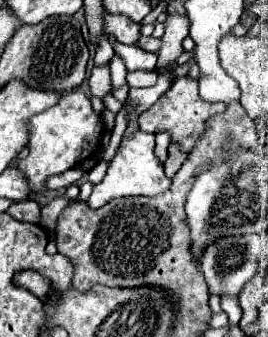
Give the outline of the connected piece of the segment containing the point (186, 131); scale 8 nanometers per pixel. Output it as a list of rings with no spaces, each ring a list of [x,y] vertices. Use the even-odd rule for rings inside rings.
[[[181,76],[181,78],[175,78],[173,84],[169,86],[169,90],[149,108],[141,114],[139,118],[139,128],[143,132],[149,132],[149,134],[159,134],[159,132],[167,132],[171,136],[171,142],[173,144],[179,144],[183,152],[189,152],[195,144],[195,140],[199,138],[199,134],[203,132],[203,122],[213,116],[213,114],[219,114],[223,112],[225,104],[211,104],[207,100],[203,100],[199,96],[199,88],[197,88],[197,80],[191,80],[187,76]]]

